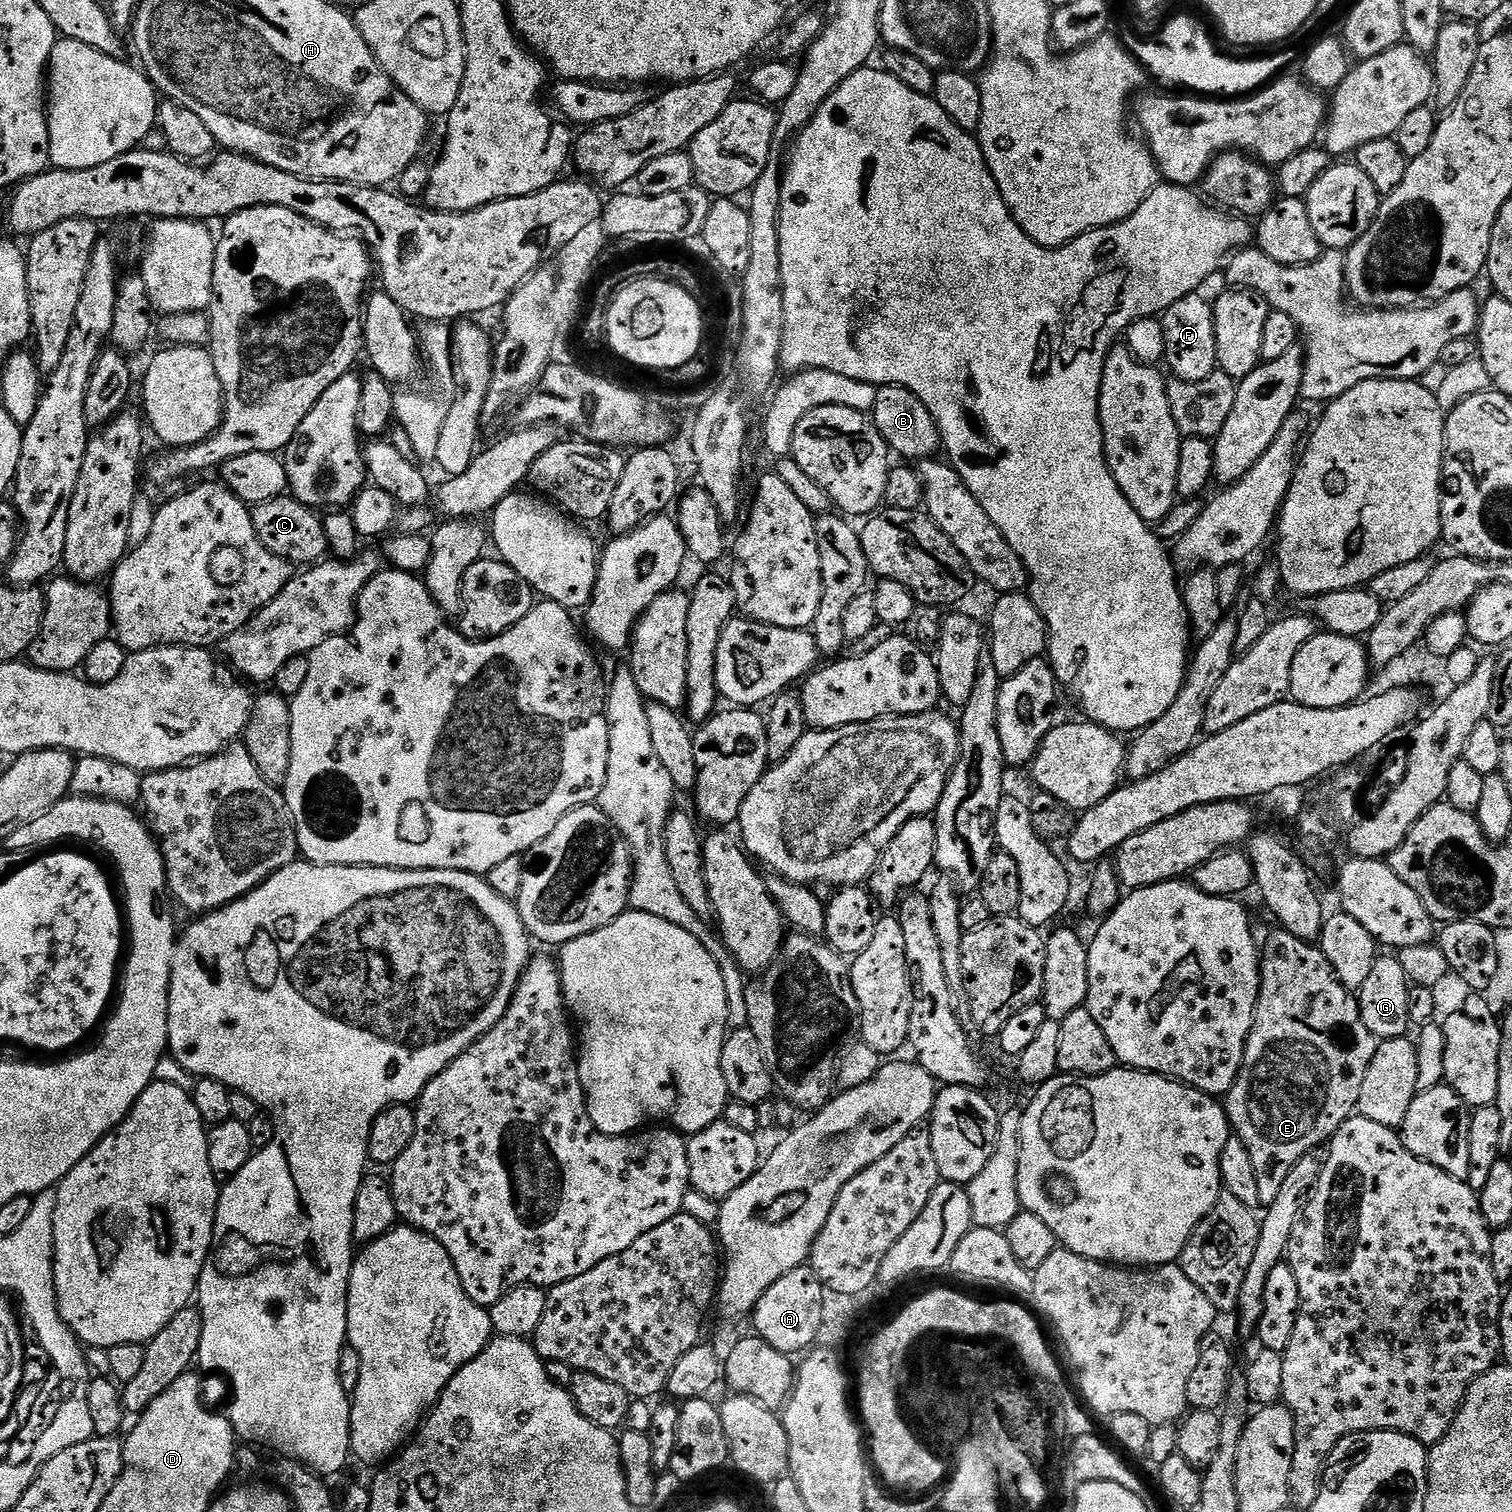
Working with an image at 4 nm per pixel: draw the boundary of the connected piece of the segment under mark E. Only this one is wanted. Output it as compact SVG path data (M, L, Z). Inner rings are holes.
M1275 930L1262 940L1260 993L1252 1029L1246 1042L1244 1061L1234 1086L1226 1094L1231 1131L1250 1150L1258 1174L1258 1198L1267 1206L1282 1190L1286 1174L1307 1152L1315 1152L1331 1141L1335 1132L1357 1111L1362 1081L1374 1062L1377 1038L1366 1030L1360 1017L1360 1002L1334 974L1326 954L1315 943Z

